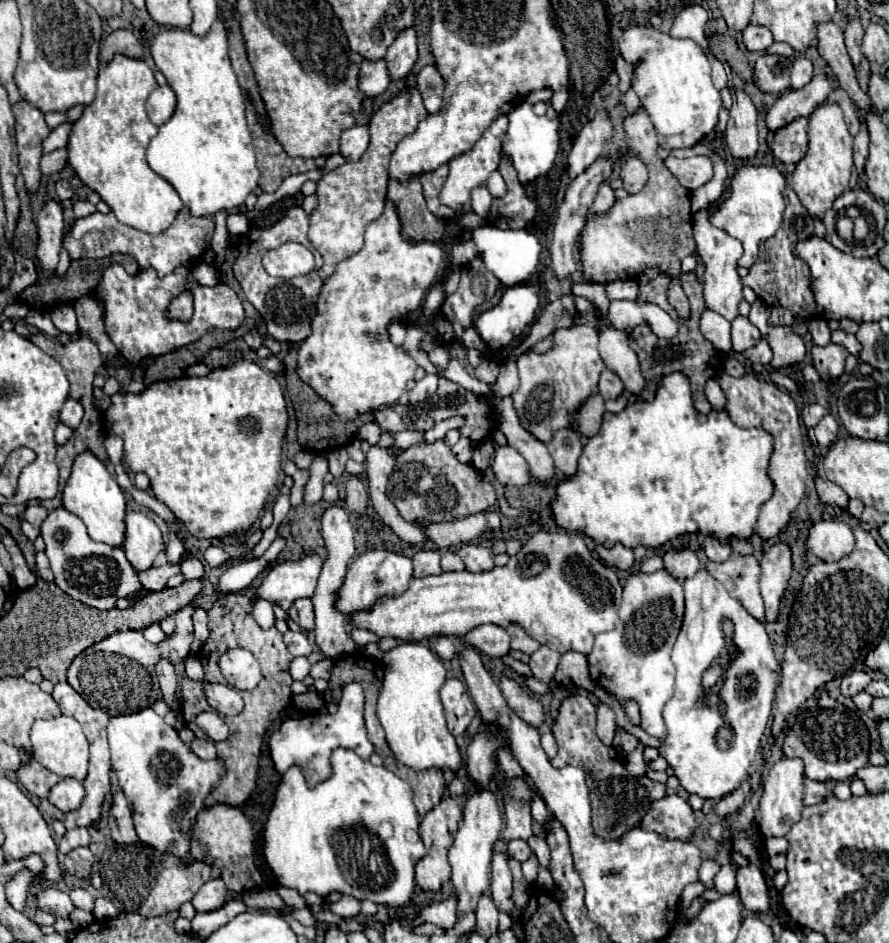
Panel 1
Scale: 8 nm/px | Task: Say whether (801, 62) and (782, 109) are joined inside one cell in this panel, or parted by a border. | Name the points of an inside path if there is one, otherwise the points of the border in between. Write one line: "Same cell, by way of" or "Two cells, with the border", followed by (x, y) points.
Two cells, with the border (790, 89), (801, 89), (802, 87), (804, 87), (804, 85), (807, 85), (815, 76)

